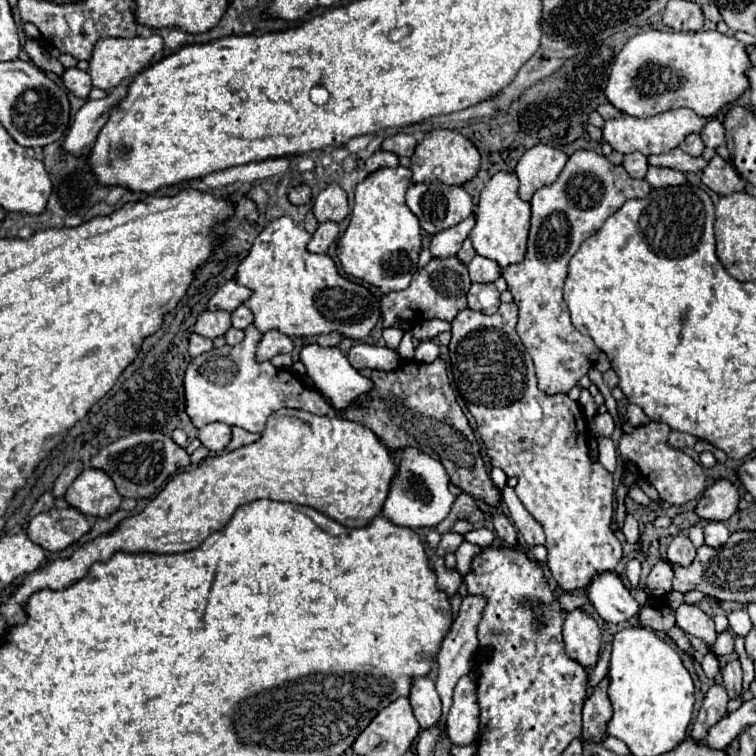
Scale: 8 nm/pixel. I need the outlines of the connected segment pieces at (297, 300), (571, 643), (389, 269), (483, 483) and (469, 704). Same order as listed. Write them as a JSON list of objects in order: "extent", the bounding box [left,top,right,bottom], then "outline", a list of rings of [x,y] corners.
[{"extent":[235,216,381,340],"outline":[[[281,216],[263,228],[247,258],[237,264],[235,282],[253,292],[243,304],[253,312],[255,328],[261,334],[279,330],[291,338],[327,332],[341,332],[353,340],[365,338],[381,320],[379,300],[367,288],[343,278],[327,254],[307,252],[309,238],[303,226]]]},{"extent":[563,608,601,668],"outline":[[[575,608],[567,612],[563,624],[563,642],[567,656],[577,660],[581,666],[589,668],[597,664],[601,648],[601,630],[593,616]]]},{"extent":[337,168,421,294],"outline":[[[381,168],[355,188],[355,206],[349,228],[337,242],[337,256],[345,274],[353,280],[365,280],[383,294],[405,290],[411,284],[421,252],[421,228],[417,216],[405,206],[405,190],[411,182],[411,170]]]},{"extent":[337,358,501,504],"outline":[[[437,358],[431,364],[405,360],[391,372],[365,368],[361,370],[361,374],[373,380],[373,388],[361,394],[355,404],[343,410],[337,410],[341,418],[353,420],[371,428],[389,450],[415,448],[439,460],[445,466],[451,482],[459,486],[463,492],[475,498],[481,498],[487,504],[499,502],[501,494],[493,486],[483,466],[479,444],[473,436],[473,430],[463,410],[455,400],[455,394],[449,386],[449,378],[445,372],[445,362],[441,358]]]},{"extent":[447,676,479,746],"outline":[[[463,676],[457,686],[455,686],[455,694],[453,694],[453,706],[451,706],[451,712],[447,716],[447,736],[449,740],[455,744],[455,746],[469,746],[475,742],[477,738],[477,732],[479,732],[479,706],[477,706],[477,686],[475,682],[469,678],[469,676]]]}]

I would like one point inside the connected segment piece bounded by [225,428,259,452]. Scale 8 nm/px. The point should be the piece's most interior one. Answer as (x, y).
(241, 437)

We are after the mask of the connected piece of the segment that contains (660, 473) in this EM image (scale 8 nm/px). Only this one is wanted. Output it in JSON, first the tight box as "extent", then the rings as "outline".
{"extent":[619,422,705,506],"outline":[[[649,422],[645,426],[639,426],[631,434],[623,434],[619,454],[637,464],[641,476],[659,492],[659,498],[663,498],[671,506],[683,506],[705,490],[705,474],[691,456],[673,450],[665,442],[665,434],[669,434],[669,426],[661,422]]]}

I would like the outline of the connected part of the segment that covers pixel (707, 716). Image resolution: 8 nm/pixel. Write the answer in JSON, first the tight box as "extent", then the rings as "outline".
{"extent":[691,684,729,742],"outline":[[[715,684],[713,688],[709,688],[691,730],[691,738],[695,742],[703,742],[703,738],[709,734],[709,728],[727,714],[727,702],[729,702],[729,696],[725,692],[725,686]]]}

